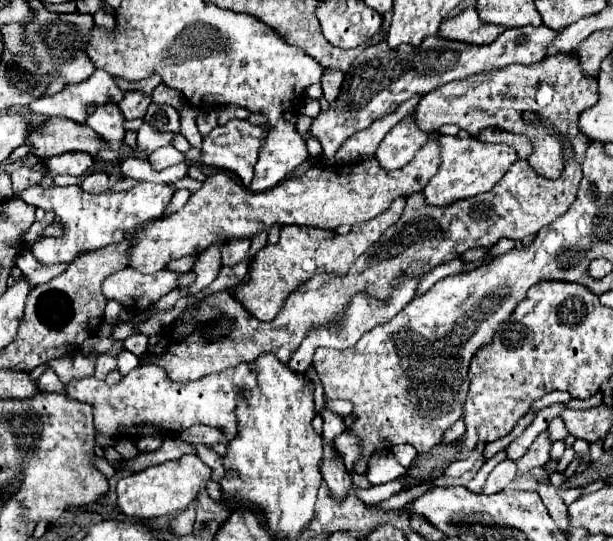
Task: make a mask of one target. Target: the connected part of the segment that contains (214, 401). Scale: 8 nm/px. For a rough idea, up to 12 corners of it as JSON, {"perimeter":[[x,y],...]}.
{"perimeter":[[140,364],[108,386],[84,378],[68,396],[92,406],[108,436],[180,434],[204,424],[238,436],[248,364],[174,382]]}

